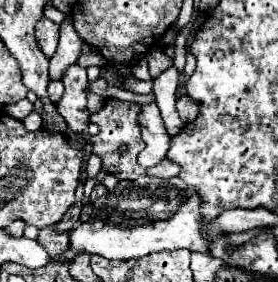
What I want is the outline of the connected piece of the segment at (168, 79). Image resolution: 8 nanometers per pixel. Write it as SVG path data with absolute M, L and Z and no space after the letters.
M167 68L166 72L154 80L154 94L158 104L174 104L174 92L177 92L180 73L178 70Z

